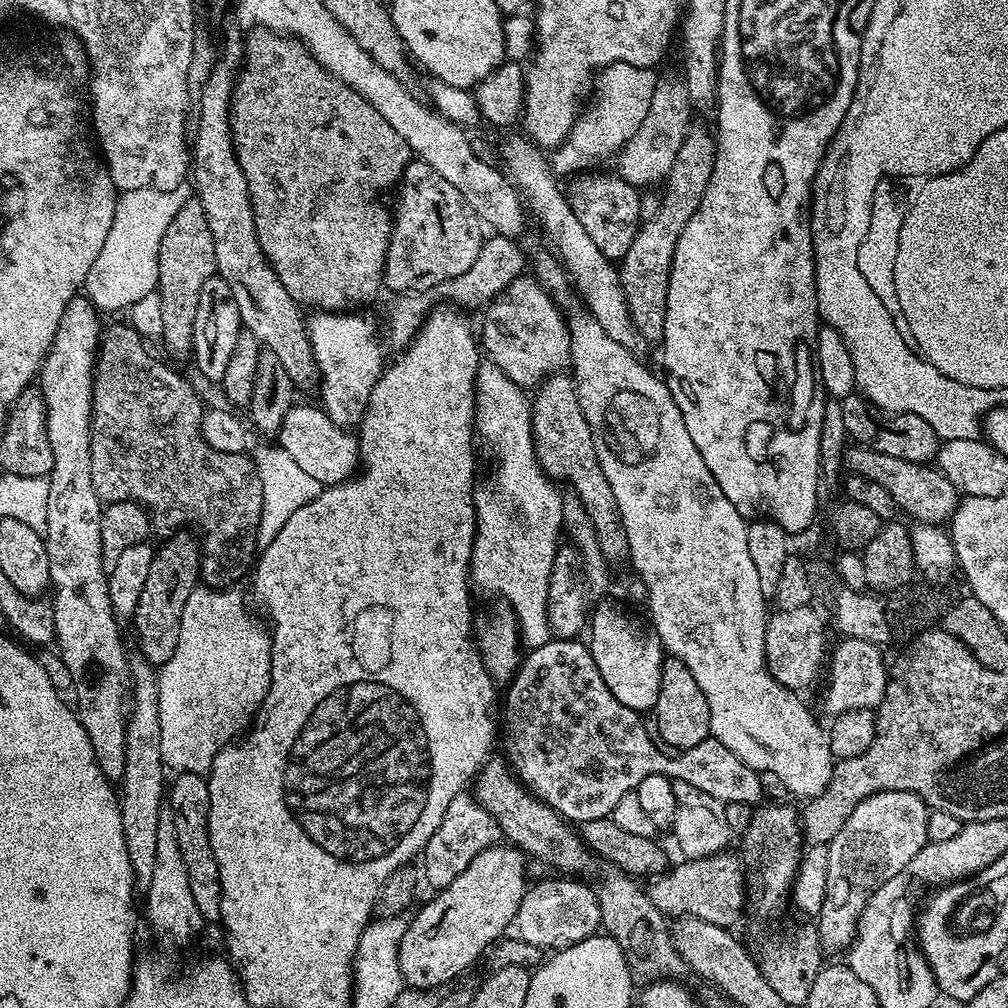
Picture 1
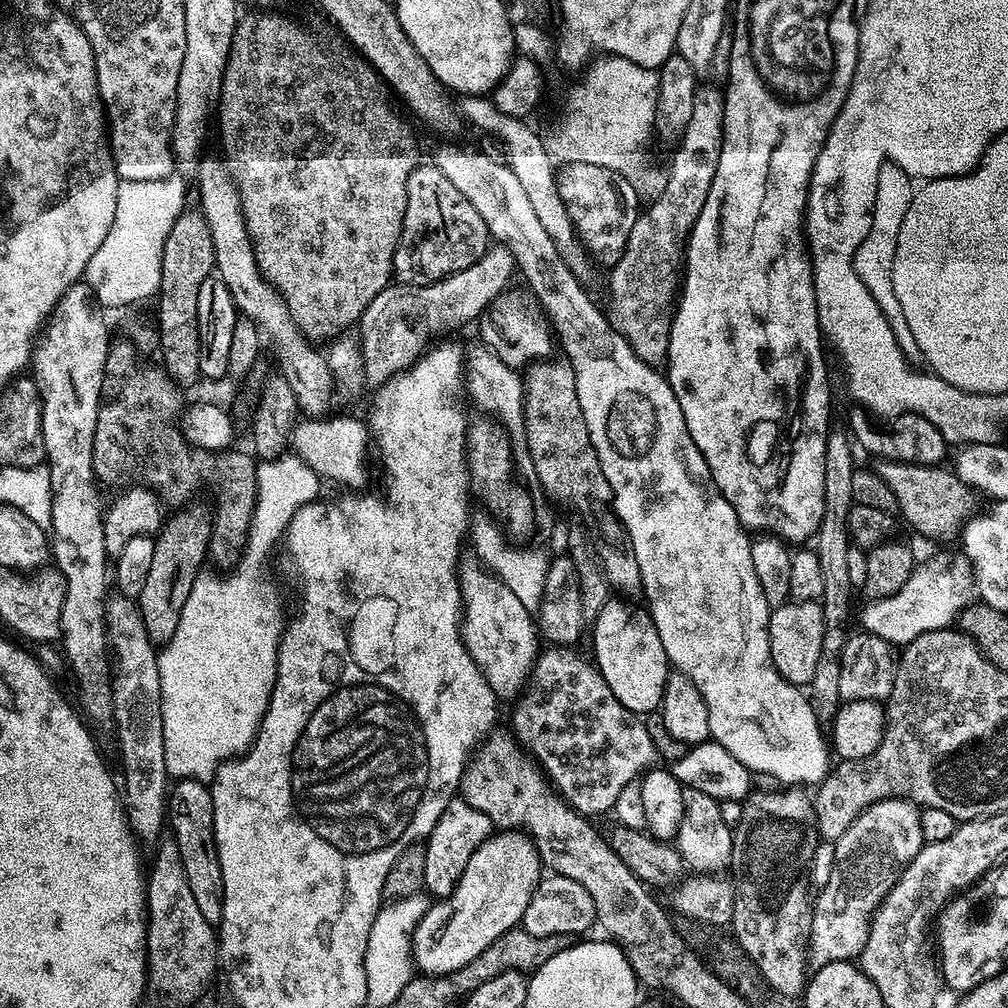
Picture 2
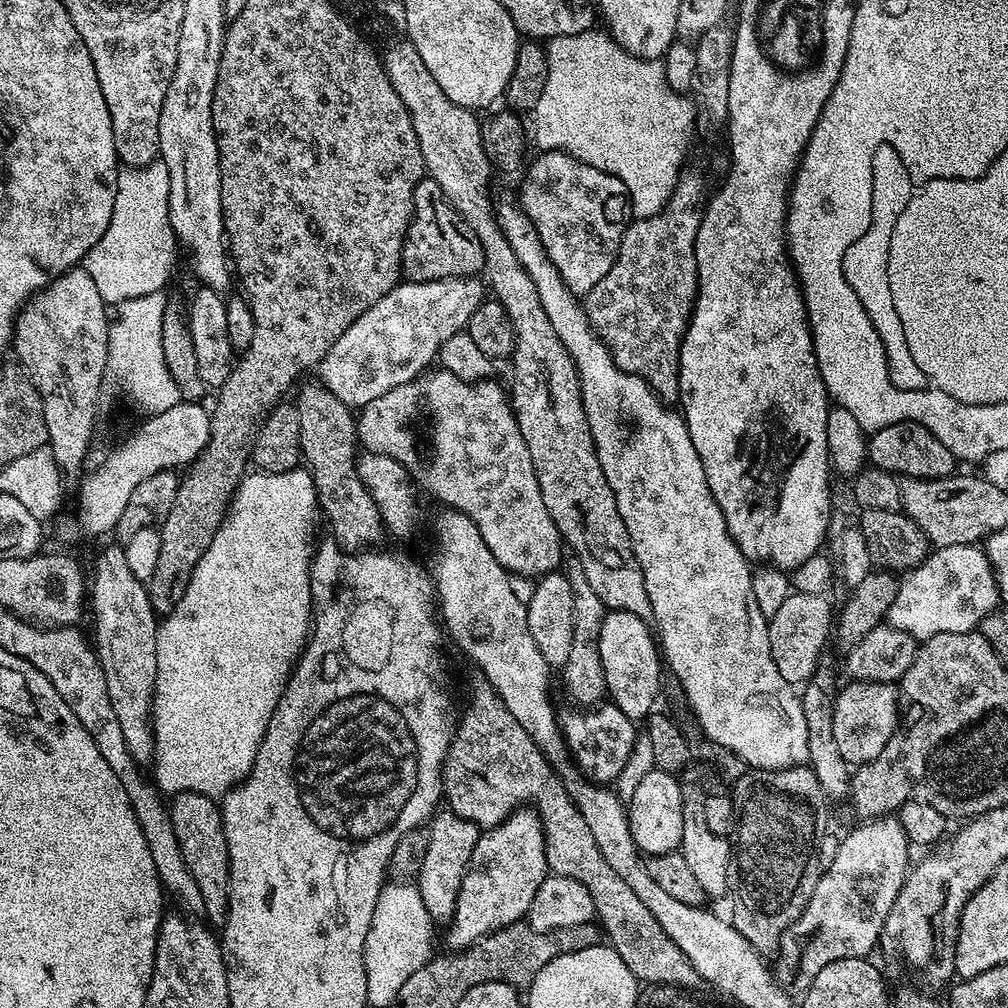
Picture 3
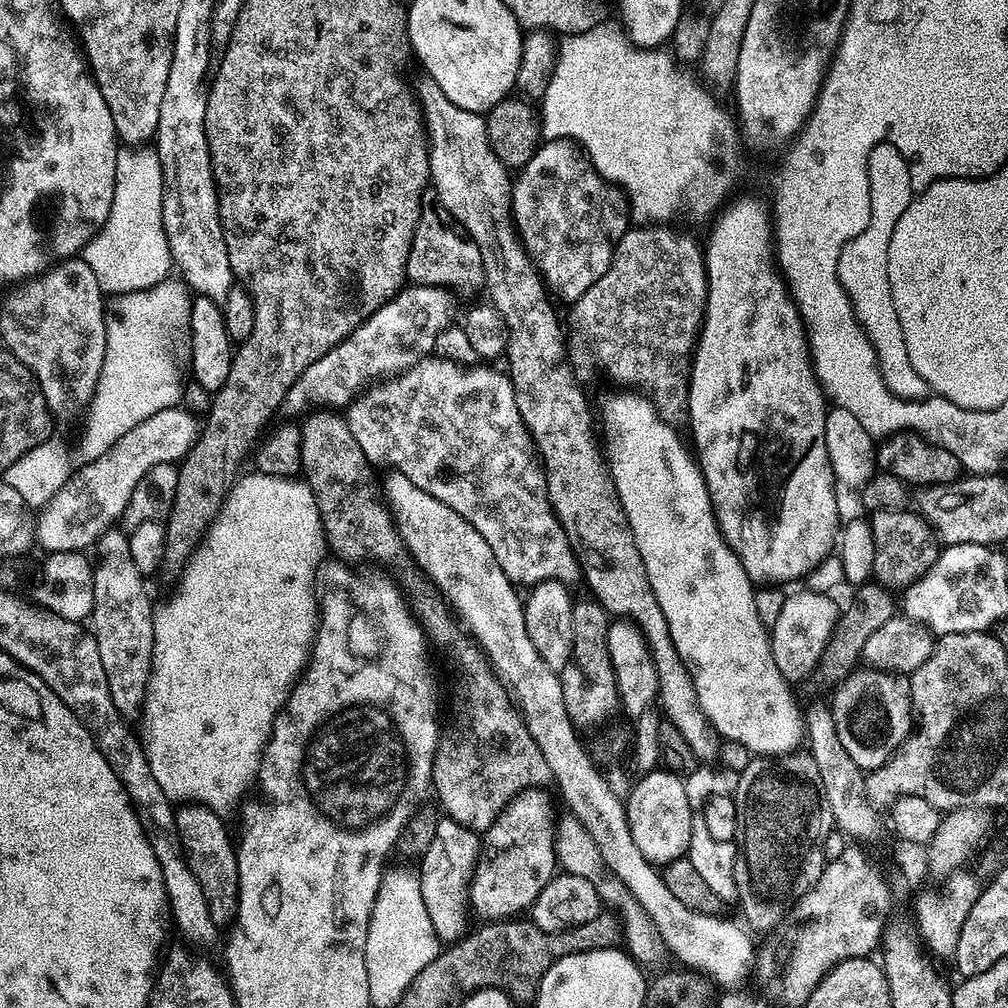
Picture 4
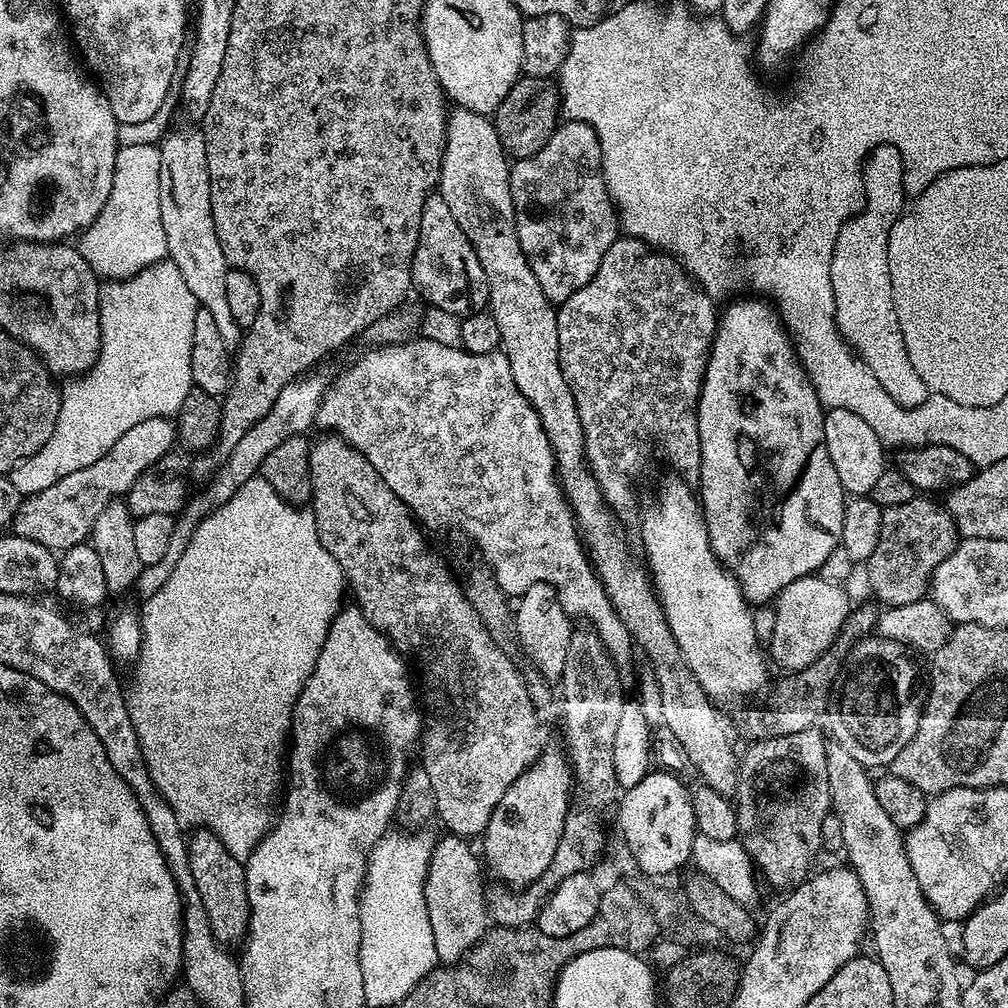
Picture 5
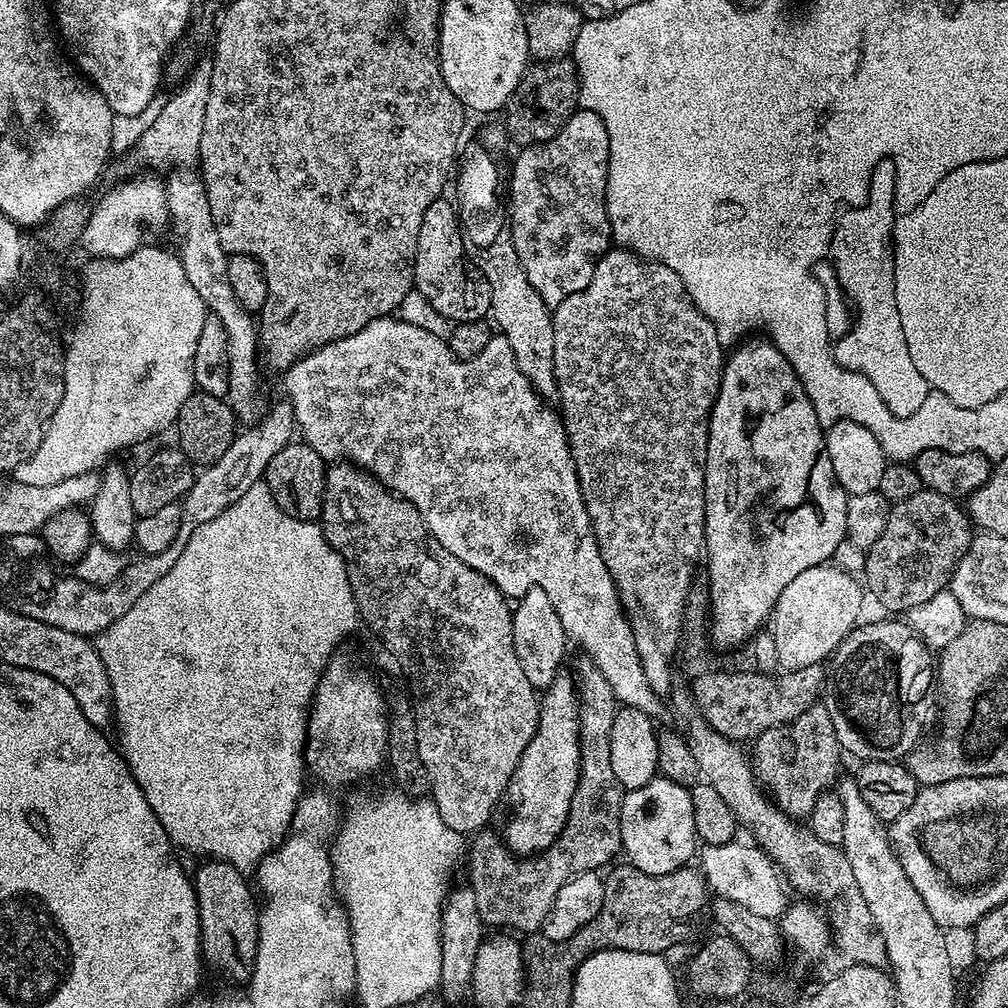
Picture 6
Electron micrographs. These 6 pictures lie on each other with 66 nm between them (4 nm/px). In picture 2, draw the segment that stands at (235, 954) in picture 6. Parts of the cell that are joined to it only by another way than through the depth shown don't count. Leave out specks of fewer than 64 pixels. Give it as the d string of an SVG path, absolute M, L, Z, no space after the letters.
M176 780L167 793L166 824L172 832L171 839L176 841L178 854L182 858L182 870L202 918L213 926L219 925L224 905L224 883L222 866L216 849L216 831L214 830L214 802L212 789L202 780Z

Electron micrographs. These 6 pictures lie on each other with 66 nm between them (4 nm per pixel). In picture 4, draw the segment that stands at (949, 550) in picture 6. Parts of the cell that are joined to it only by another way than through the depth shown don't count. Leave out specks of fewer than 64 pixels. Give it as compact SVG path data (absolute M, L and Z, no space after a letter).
M893 510L890 512L873 512L870 521L874 536L874 562L872 576L875 583L883 584L889 590L905 590L922 578L939 557L941 541L932 529L932 525L913 510Z

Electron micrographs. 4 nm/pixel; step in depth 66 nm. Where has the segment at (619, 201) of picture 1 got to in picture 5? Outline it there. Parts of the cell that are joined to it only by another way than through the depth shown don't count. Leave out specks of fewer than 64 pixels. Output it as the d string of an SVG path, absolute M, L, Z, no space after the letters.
M565 119L537 153L517 159L511 165L509 182L522 254L526 254L534 278L538 278L538 286L542 286L542 294L546 294L552 305L562 305L570 294L582 290L582 286L594 278L606 250L610 250L622 232L616 205L600 171L600 143L594 130L581 120Z

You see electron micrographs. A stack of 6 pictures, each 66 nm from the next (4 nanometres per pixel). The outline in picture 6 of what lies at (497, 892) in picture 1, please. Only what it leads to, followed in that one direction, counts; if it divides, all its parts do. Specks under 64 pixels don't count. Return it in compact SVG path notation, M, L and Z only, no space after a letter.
M561 674L554 678L548 688L543 689L540 701L540 717L534 738L522 754L510 782L504 788L502 809L508 815L504 824L502 840L508 850L518 857L532 857L544 853L560 837L567 815L570 814L571 799L579 780L579 708L577 682L571 675Z

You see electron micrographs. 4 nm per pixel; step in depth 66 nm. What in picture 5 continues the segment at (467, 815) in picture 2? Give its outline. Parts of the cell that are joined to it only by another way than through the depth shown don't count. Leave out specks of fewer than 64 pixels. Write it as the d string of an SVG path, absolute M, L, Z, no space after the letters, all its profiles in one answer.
M444 834L432 846L432 857L424 883L426 914L430 918L430 934L434 934L434 950L439 963L451 966L460 961L490 927L489 905L486 903L484 880L480 877L482 860L462 836Z

